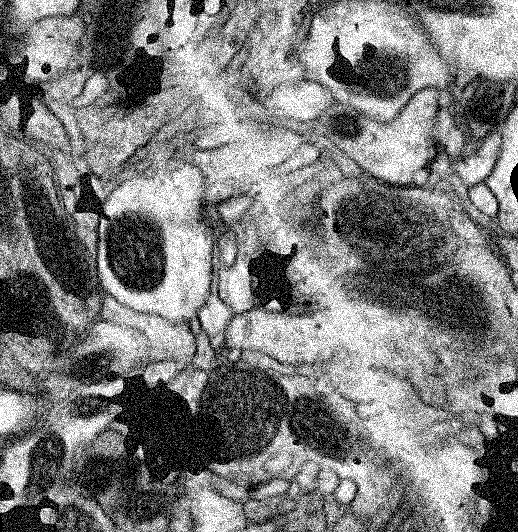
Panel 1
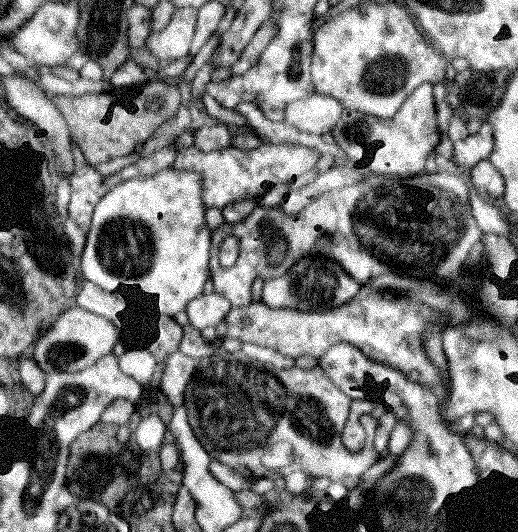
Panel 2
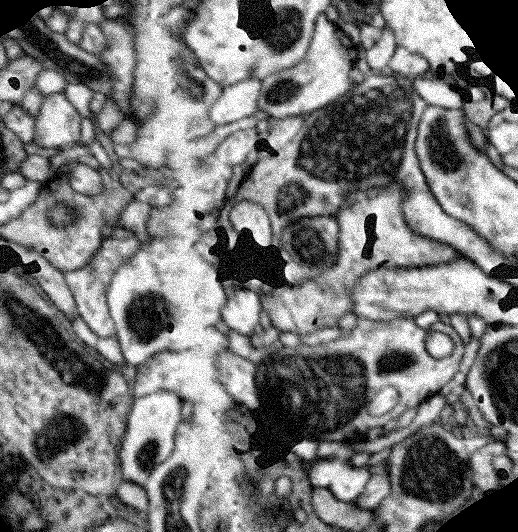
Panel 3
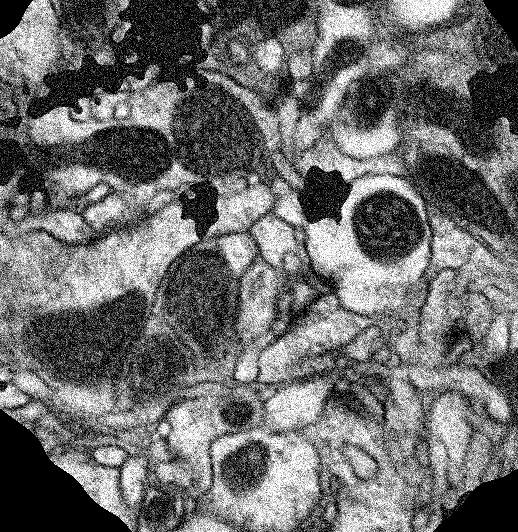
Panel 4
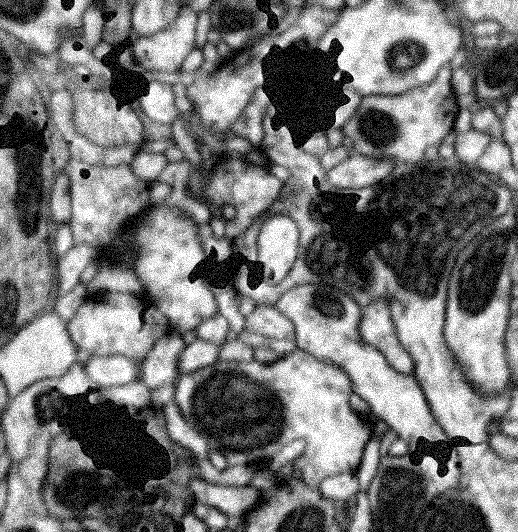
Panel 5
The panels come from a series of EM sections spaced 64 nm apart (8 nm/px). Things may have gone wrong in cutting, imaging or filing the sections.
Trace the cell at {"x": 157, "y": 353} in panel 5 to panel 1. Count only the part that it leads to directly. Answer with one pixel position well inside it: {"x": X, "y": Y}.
{"x": 196, "y": 384}

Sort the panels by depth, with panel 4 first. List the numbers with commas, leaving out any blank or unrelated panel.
4, 1, 2, 3, 5

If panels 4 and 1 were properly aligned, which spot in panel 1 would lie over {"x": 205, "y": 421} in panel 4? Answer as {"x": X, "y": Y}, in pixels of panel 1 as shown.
{"x": 375, "y": 144}

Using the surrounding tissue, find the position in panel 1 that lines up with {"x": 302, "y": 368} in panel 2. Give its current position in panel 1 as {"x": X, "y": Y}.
{"x": 298, "y": 373}

